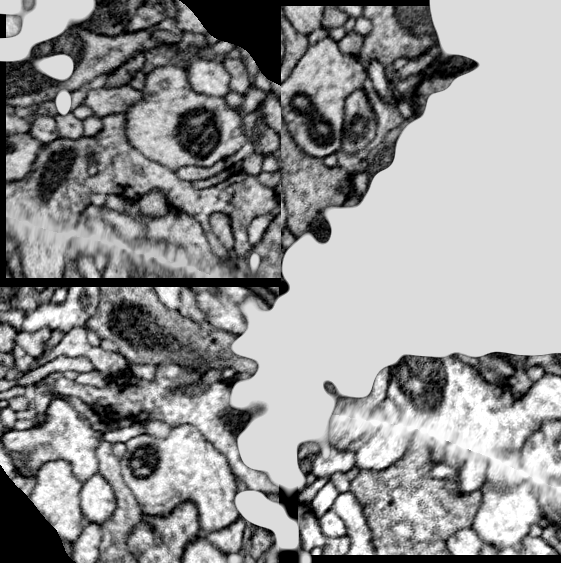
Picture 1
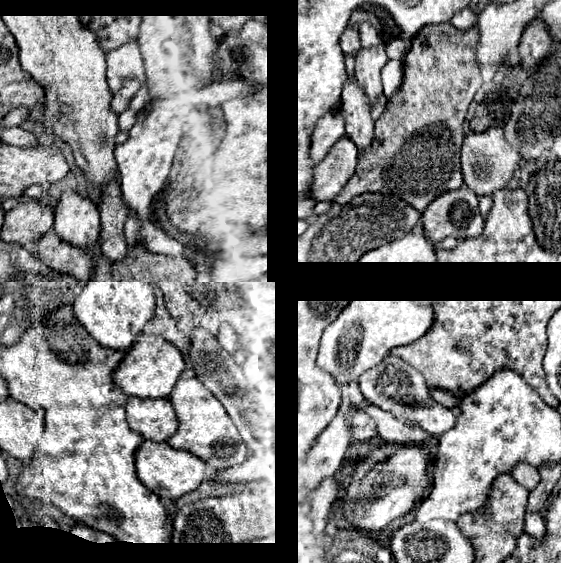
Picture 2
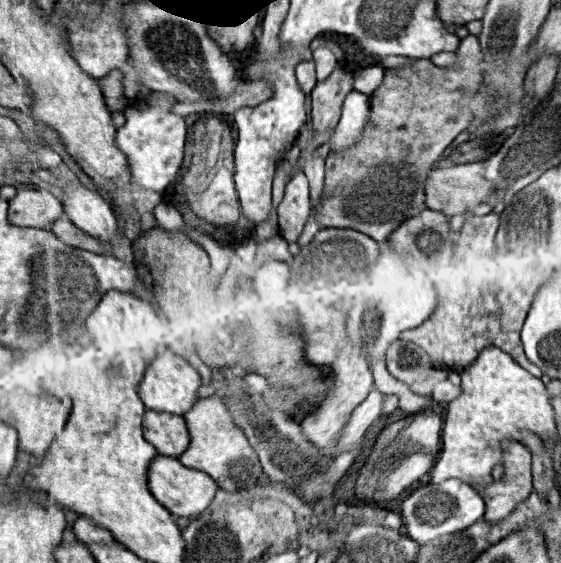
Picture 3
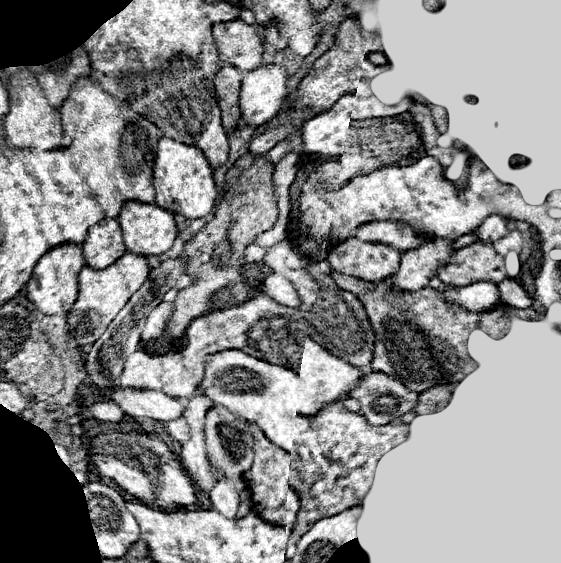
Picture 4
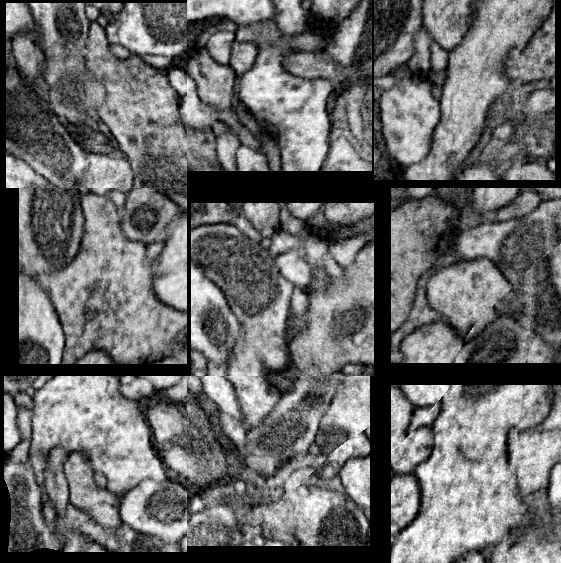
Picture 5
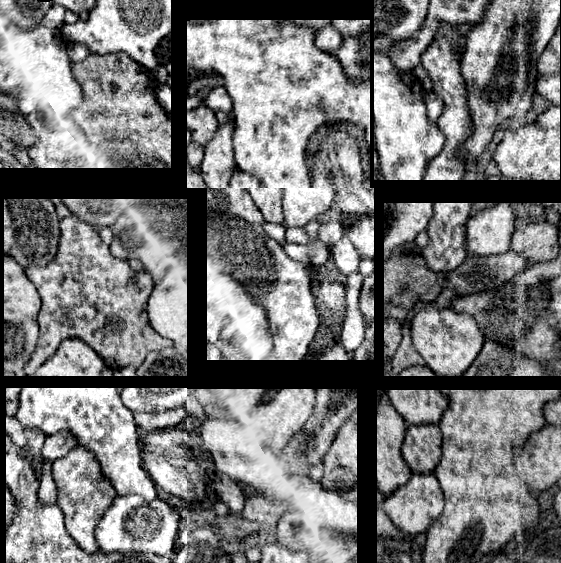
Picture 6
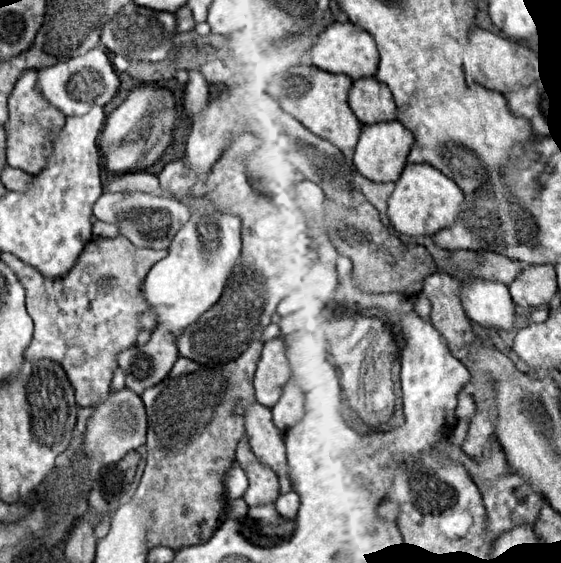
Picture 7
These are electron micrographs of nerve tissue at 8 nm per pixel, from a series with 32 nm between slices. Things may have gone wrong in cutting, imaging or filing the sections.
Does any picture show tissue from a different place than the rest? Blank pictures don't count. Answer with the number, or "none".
1

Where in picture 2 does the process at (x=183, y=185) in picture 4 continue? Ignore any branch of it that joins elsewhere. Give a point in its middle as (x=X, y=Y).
(x=113, y=307)

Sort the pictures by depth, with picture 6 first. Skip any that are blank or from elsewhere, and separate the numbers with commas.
6, 7, 2, 4, 3, 5

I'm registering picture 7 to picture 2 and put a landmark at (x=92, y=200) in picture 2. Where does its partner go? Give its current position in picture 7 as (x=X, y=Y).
(x=475, y=321)

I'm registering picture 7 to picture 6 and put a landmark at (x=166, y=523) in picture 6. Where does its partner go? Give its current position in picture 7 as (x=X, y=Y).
(x=105, y=80)

